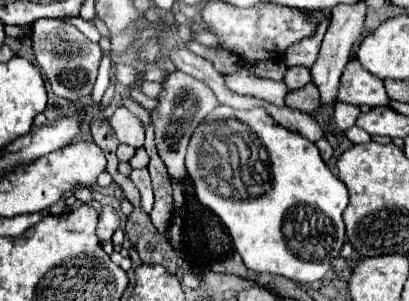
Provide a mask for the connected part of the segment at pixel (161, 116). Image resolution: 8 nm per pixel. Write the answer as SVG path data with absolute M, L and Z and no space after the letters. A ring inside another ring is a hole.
M173 71L169 75L169 79L163 83L163 93L159 95L159 107L155 111L151 111L151 117L153 117L153 125L155 125L155 143L157 143L157 151L167 167L167 173L169 177L175 177L177 181L183 181L187 177L187 171L185 171L185 147L189 143L189 137L193 135L195 127L203 121L203 117L213 111L213 107L217 107L217 99L213 97L213 91L181 73L181 71Z

